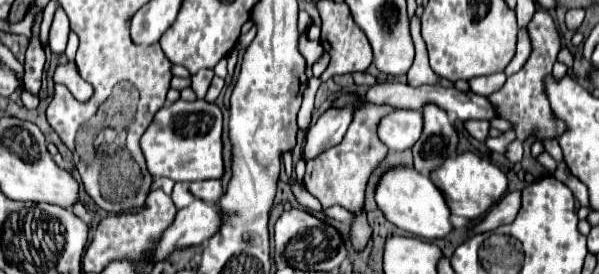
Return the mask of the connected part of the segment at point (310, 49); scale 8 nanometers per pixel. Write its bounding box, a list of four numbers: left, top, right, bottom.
[298,34,323,79]

